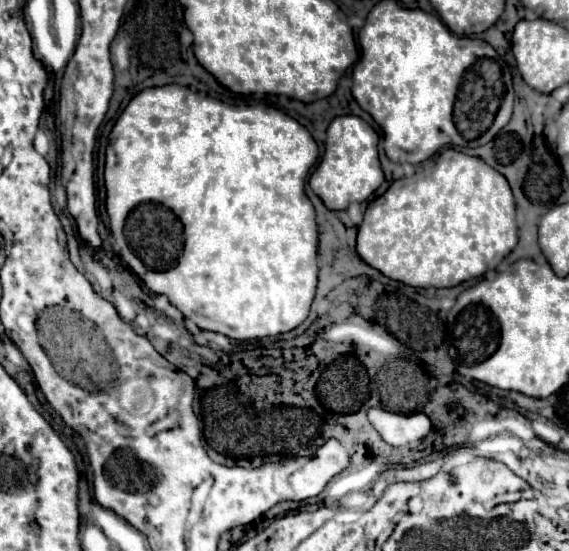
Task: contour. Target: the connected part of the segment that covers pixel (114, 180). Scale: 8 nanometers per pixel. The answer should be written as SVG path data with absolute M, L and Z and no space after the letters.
M177 84L147 88L129 102L129 106L123 110L123 114L119 116L117 124L113 126L109 134L109 146L107 146L107 158L105 158L105 186L107 186L105 206L107 206L111 232L114 236L115 253L126 267L131 268L145 282L145 286L151 292L167 296L169 302L185 318L193 320L203 330L219 332L233 340L255 340L255 338L291 332L309 316L309 308L317 288L318 226L315 224L313 204L305 196L303 186L305 186L305 178L308 177L309 171L318 159L318 147L315 140L311 138L311 134L297 120L289 118L285 112L277 108L271 110L262 103L249 105L243 99L240 104L230 105L210 96L194 93L189 88L183 88Z

